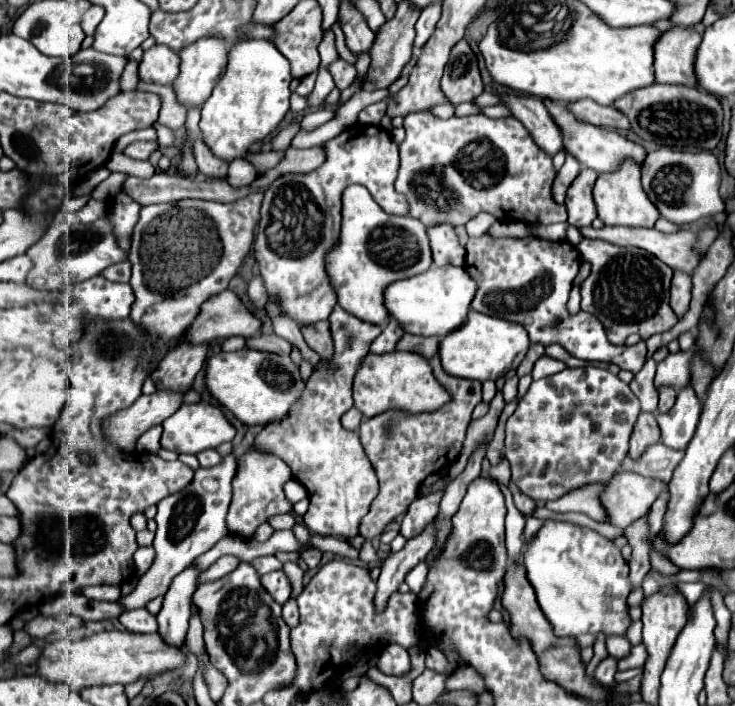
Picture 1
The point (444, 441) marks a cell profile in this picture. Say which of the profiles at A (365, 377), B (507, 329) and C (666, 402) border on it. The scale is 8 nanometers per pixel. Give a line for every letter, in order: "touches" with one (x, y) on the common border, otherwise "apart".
A: touches (420, 412)
B: touches (452, 374)
C: apart

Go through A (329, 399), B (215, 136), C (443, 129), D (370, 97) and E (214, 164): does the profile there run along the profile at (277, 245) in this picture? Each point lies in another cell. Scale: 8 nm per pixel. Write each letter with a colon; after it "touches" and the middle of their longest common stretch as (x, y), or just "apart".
A: touches (331, 311)
B: apart
C: touches (395, 181)
D: touches (339, 134)
E: apart

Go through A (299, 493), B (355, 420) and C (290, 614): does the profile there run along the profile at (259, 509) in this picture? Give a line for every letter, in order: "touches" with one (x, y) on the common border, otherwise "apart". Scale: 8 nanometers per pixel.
A: touches (284, 492)
B: apart
C: apart

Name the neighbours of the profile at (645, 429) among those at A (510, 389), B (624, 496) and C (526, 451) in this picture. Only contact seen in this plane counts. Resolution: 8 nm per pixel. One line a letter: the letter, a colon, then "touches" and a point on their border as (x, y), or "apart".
A: apart
B: apart
C: touches (631, 432)

